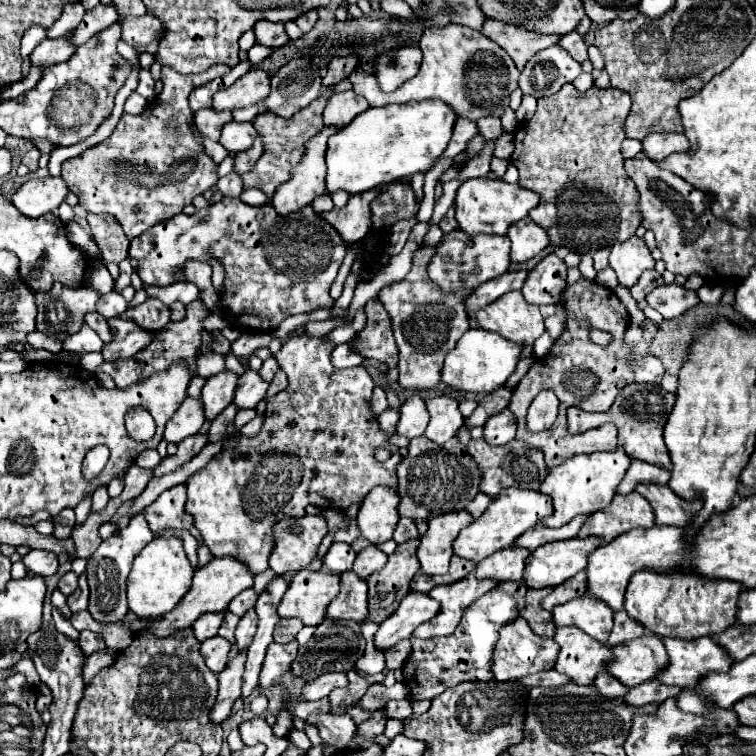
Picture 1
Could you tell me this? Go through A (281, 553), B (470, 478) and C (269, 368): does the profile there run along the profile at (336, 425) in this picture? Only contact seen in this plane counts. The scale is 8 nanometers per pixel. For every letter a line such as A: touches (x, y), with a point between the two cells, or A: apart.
A: touches (271, 532)
B: touches (396, 474)
C: touches (277, 361)

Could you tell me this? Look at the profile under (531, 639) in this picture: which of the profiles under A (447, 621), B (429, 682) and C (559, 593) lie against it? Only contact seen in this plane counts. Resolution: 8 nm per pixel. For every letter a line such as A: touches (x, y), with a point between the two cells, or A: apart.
A: apart
B: touches (496, 644)
C: apart

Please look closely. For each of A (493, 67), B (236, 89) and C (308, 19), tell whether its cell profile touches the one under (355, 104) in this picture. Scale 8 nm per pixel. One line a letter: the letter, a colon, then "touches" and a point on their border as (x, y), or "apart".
A: touches (362, 97)
B: apart
C: apart

